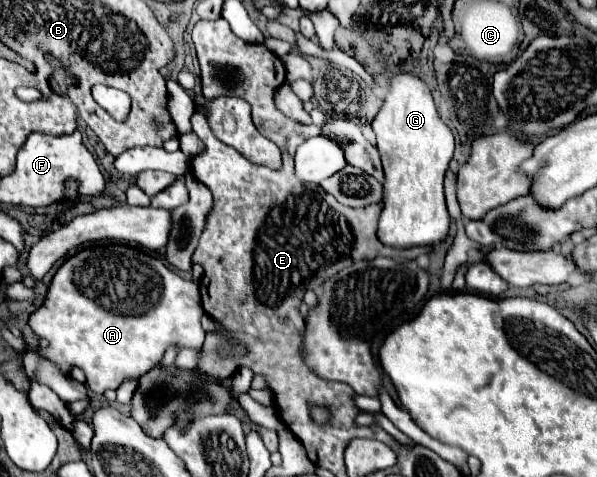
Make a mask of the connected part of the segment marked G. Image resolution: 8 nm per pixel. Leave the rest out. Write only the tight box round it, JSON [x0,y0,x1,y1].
[373,73,455,249]

